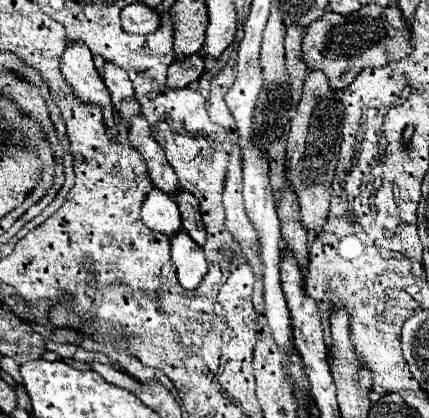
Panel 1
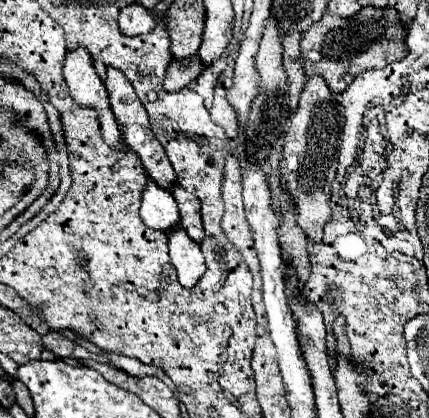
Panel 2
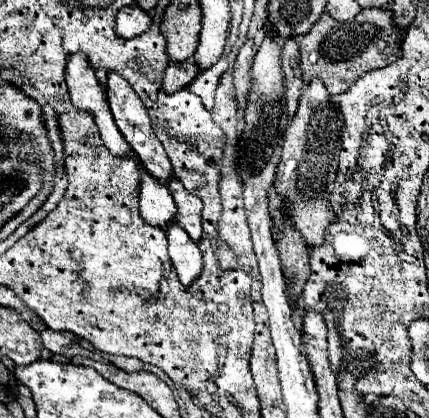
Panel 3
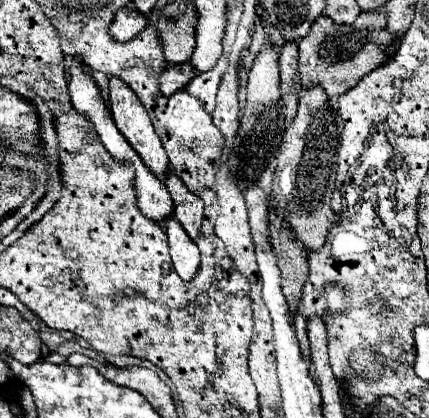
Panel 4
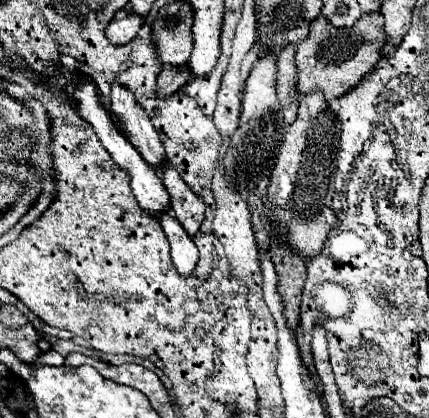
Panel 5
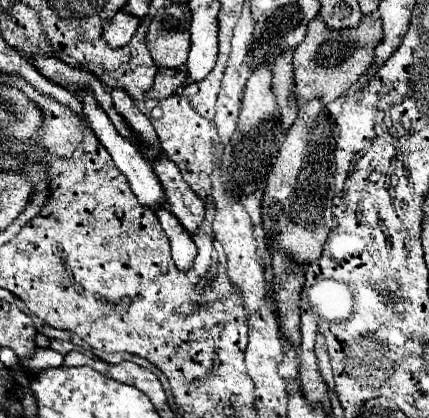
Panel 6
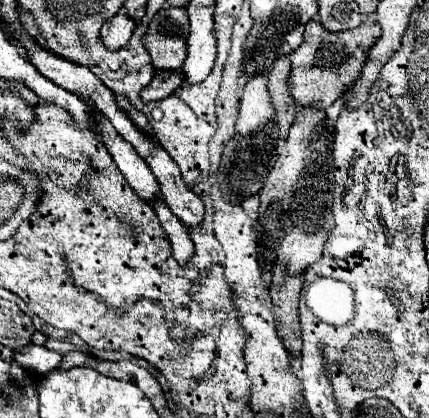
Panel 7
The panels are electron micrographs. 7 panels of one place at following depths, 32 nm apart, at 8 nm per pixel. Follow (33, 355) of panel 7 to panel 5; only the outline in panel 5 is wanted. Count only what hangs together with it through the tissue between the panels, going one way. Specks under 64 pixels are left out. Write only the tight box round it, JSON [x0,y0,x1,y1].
[34,350,64,366]

